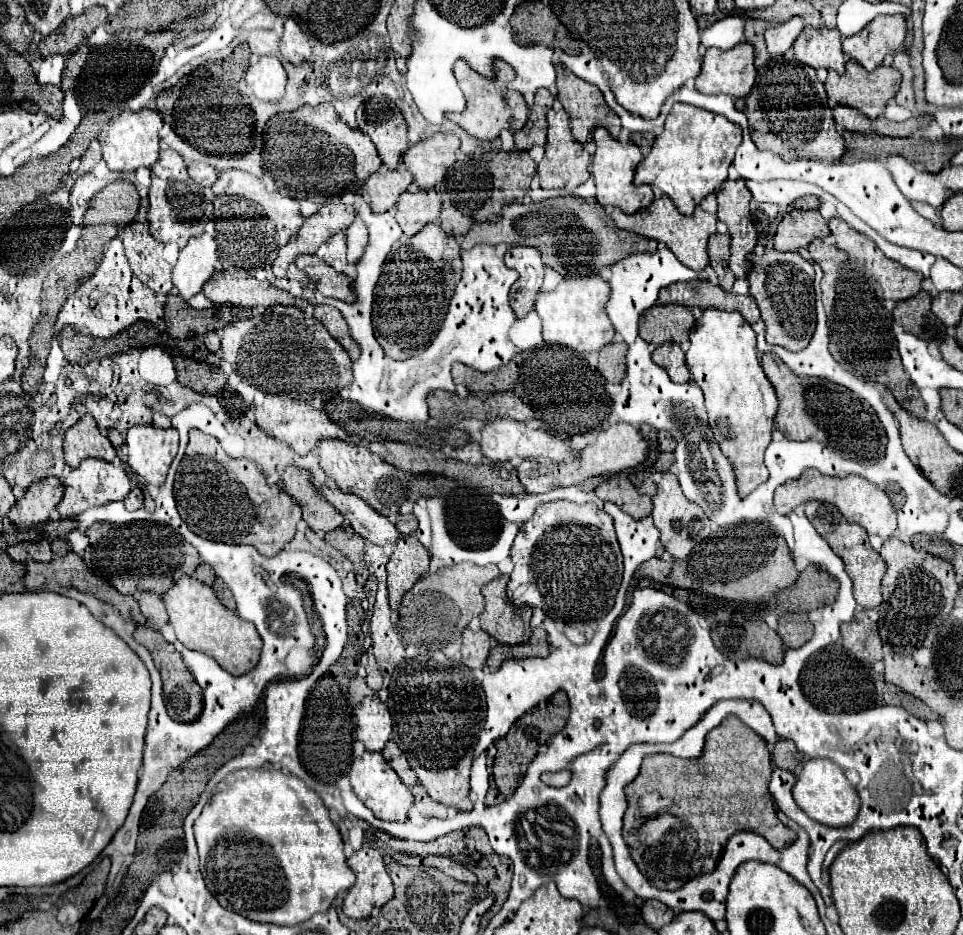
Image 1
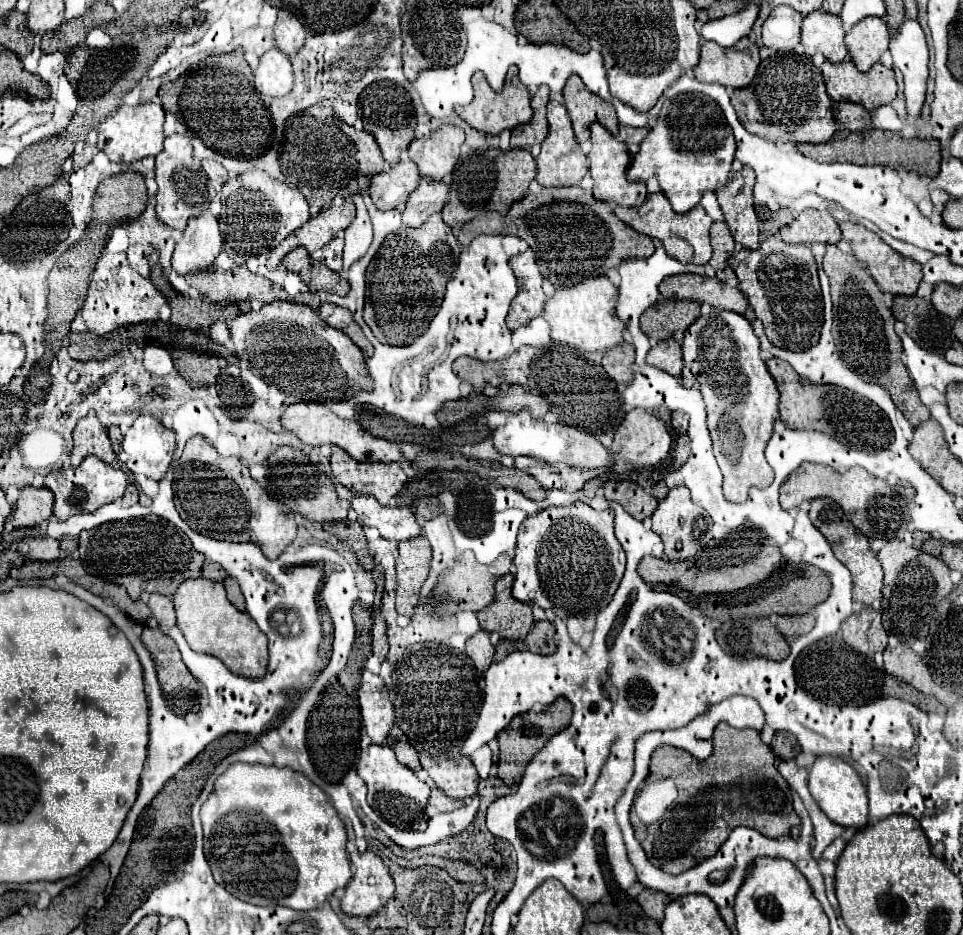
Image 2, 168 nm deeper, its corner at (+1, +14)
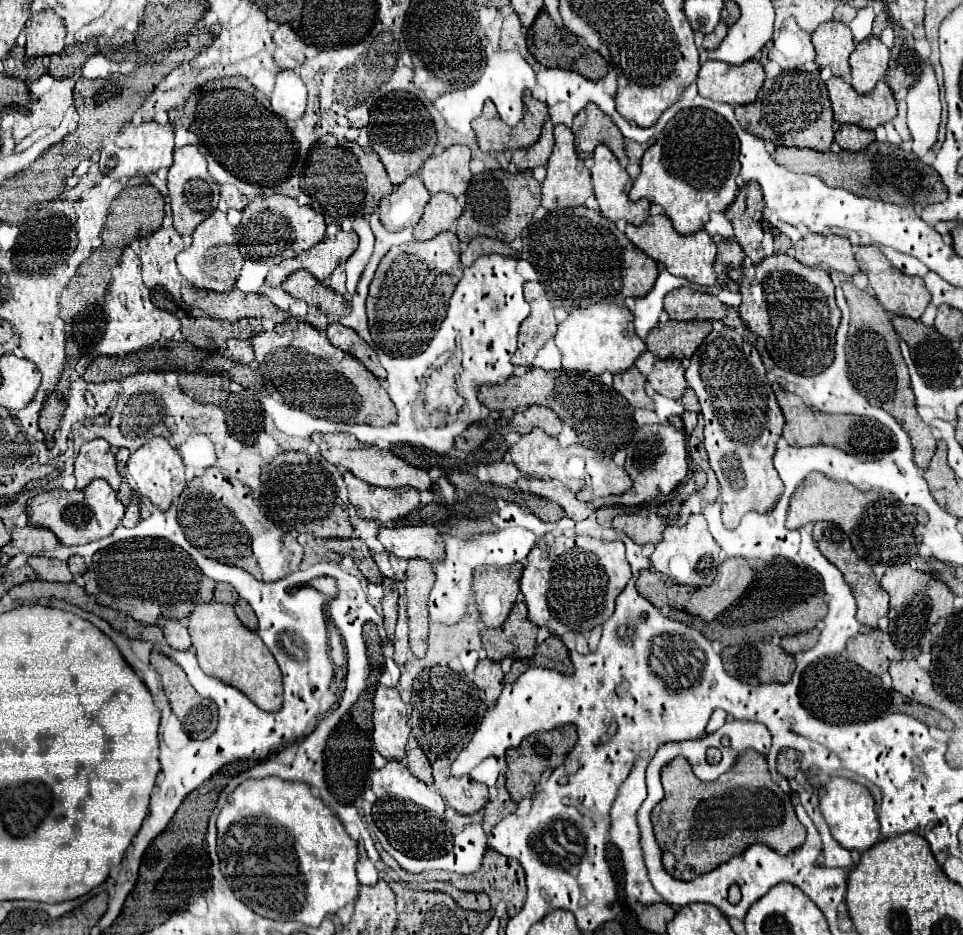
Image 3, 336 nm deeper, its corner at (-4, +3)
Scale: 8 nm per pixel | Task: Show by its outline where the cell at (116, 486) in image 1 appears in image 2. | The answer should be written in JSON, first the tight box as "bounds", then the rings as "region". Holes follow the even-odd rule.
{"bounds":[44,455,128,519],"region":[[[94,455],[84,457],[80,467],[70,467],[68,471],[54,471],[44,479],[44,487],[48,487],[54,493],[54,515],[58,519],[68,519],[76,513],[92,513],[100,505],[112,503],[124,495],[128,483],[128,475],[122,469],[116,469],[114,465],[108,465],[100,461]]]}

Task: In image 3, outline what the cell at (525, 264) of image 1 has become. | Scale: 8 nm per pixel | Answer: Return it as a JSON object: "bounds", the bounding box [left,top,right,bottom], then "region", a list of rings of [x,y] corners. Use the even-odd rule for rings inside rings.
{"bounds":[513,282,557,368],"region":[[[539,282],[525,284],[525,300],[531,306],[531,314],[521,324],[519,348],[513,356],[513,364],[531,368],[539,348],[545,346],[545,342],[555,336],[557,322],[555,322],[555,314],[553,314],[553,304],[549,302],[549,298]]]}

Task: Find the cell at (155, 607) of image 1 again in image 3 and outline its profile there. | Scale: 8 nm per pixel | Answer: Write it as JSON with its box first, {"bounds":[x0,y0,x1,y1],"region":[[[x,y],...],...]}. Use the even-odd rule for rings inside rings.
{"bounds":[163,620,191,650],"region":[[[165,620],[163,622],[163,634],[165,634],[165,640],[169,642],[171,648],[175,648],[175,650],[189,650],[191,648],[189,632],[181,622]]]}

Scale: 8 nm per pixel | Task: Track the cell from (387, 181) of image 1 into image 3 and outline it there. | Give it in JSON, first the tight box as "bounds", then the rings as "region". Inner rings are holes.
{"bounds":[379,176,429,232],"region":[[[409,176],[403,184],[399,184],[399,188],[395,188],[387,198],[381,200],[379,204],[381,224],[391,232],[415,226],[421,220],[427,202],[429,192],[423,186],[421,178]]]}

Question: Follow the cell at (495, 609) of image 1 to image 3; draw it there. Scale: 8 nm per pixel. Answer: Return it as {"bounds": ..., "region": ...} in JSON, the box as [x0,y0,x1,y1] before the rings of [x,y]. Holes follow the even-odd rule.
{"bounds":[481,602,537,662],"region":[[[517,602],[505,624],[499,628],[483,628],[481,638],[489,660],[499,662],[507,656],[531,658],[537,646],[537,626],[529,622],[525,604]]]}

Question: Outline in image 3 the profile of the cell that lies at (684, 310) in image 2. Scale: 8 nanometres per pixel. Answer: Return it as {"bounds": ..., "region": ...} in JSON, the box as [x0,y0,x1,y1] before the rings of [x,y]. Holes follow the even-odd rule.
{"bounds":[647,322,713,358],"region":[[[673,322],[661,324],[647,334],[647,350],[657,358],[691,358],[705,336],[713,330],[711,322]]]}

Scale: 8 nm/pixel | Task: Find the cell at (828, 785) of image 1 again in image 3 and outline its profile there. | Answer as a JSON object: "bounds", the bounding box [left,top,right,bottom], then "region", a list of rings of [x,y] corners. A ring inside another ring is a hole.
{"bounds":[821,778,879,852],"region":[[[831,778],[825,786],[825,796],[821,798],[821,814],[831,828],[831,836],[847,850],[865,852],[879,842],[879,818],[875,812],[875,800],[871,792],[847,778]]]}

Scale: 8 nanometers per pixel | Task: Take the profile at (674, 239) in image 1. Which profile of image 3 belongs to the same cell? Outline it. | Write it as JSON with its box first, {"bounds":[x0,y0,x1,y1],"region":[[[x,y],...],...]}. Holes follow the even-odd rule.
{"bounds":[625,214,717,286],"region":[[[659,214],[659,216],[651,216],[641,226],[627,224],[625,236],[639,250],[643,250],[647,256],[651,256],[655,262],[665,264],[665,268],[673,276],[687,278],[689,282],[695,282],[695,284],[701,284],[701,286],[713,286],[717,282],[717,274],[713,270],[713,264],[715,264],[715,244],[707,236],[705,230],[699,230],[699,232],[689,234],[689,236],[681,236],[679,232],[675,232],[675,228],[673,228],[673,224],[671,224],[669,218],[663,216],[663,214]]]}

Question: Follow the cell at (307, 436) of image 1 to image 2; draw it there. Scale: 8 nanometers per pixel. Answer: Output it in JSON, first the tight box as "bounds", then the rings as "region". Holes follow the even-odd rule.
{"bounds":[280,401,404,461],"region":[[[300,401],[300,403],[284,405],[282,415],[280,415],[280,423],[282,423],[284,429],[292,431],[306,445],[324,445],[324,443],[338,445],[344,451],[348,451],[356,461],[404,461],[396,443],[372,437],[356,421],[338,417],[324,403],[302,403]]]}

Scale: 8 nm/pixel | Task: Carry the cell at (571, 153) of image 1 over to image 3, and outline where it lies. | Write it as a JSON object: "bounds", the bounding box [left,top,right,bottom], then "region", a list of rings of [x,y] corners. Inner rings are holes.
{"bounds":[541,126,593,212],"region":[[[555,126],[555,148],[553,154],[547,162],[547,178],[543,182],[543,198],[541,198],[541,206],[549,212],[557,210],[557,208],[575,208],[575,206],[585,206],[585,200],[593,194],[593,186],[591,186],[591,174],[585,168],[583,160],[579,160],[577,152],[575,152],[575,138],[571,128],[567,126]]]}

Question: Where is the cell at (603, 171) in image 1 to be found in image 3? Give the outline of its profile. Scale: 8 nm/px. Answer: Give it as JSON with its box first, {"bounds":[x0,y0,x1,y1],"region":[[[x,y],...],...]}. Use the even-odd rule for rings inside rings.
{"bounds":[593,146,649,226],"region":[[[599,146],[595,148],[593,160],[593,192],[599,202],[601,214],[611,222],[625,220],[633,226],[641,226],[649,216],[649,202],[629,200],[627,194],[631,190],[631,178],[619,166],[613,152],[605,146]]]}

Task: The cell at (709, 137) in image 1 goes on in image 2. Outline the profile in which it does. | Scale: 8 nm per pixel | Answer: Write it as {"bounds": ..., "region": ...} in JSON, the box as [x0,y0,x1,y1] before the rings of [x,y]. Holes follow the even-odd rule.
{"bounds":[628,93,736,213],"region":[[[684,93],[662,105],[658,123],[632,159],[628,179],[646,181],[656,177],[674,211],[686,213],[700,203],[704,191],[716,191],[728,183],[734,151],[736,139],[718,103],[702,93]]]}

